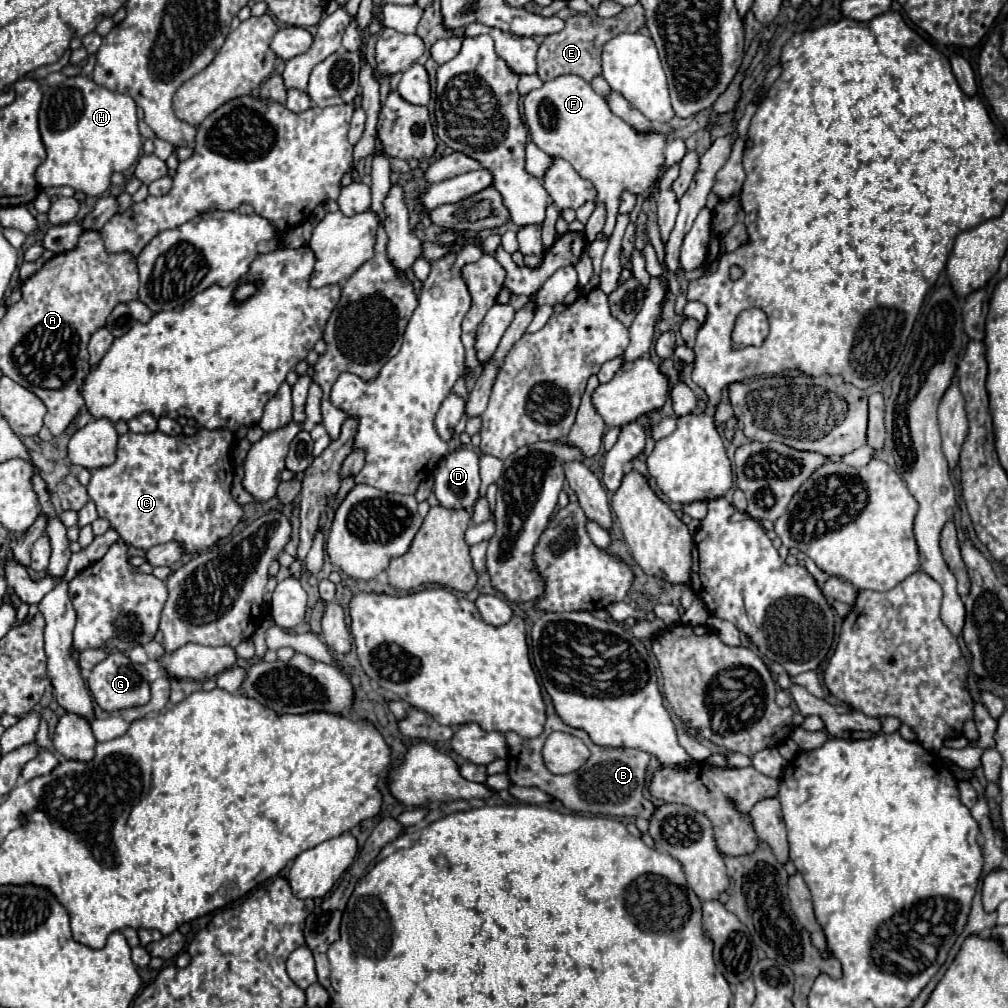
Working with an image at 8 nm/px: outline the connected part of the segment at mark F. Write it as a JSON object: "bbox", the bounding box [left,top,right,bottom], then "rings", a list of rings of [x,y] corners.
{"bbox":[523,76,665,288],"rings":[[[559,76],[545,82],[539,90],[529,92],[523,100],[523,114],[537,148],[553,158],[567,160],[579,176],[593,182],[599,192],[597,200],[607,206],[607,222],[603,228],[605,238],[591,242],[588,250],[594,268],[589,287],[596,288],[600,282],[603,256],[615,226],[621,190],[647,198],[653,180],[665,174],[665,136],[657,132],[653,132],[653,136],[641,136],[641,132],[633,132],[629,124],[611,112],[609,104],[591,88],[591,84],[579,76]]]}

